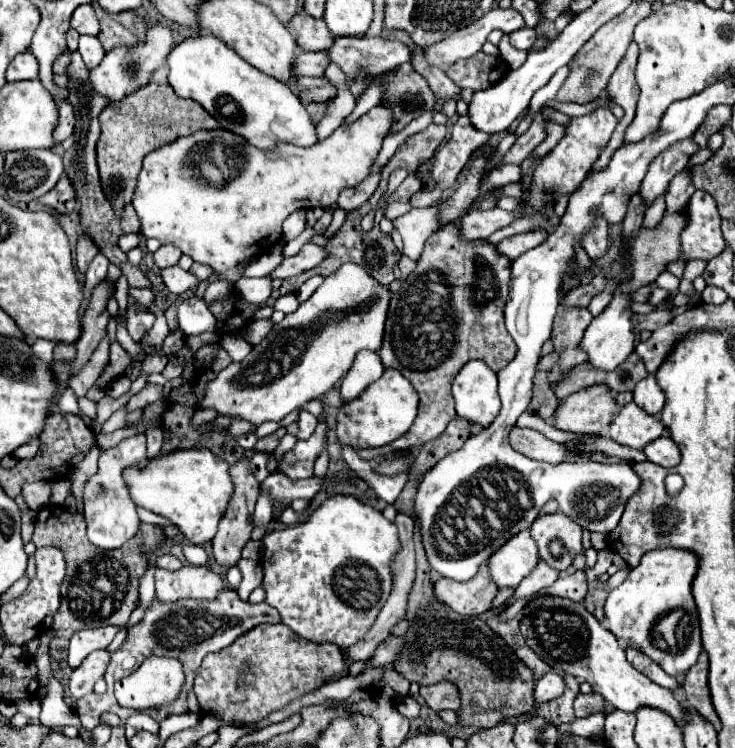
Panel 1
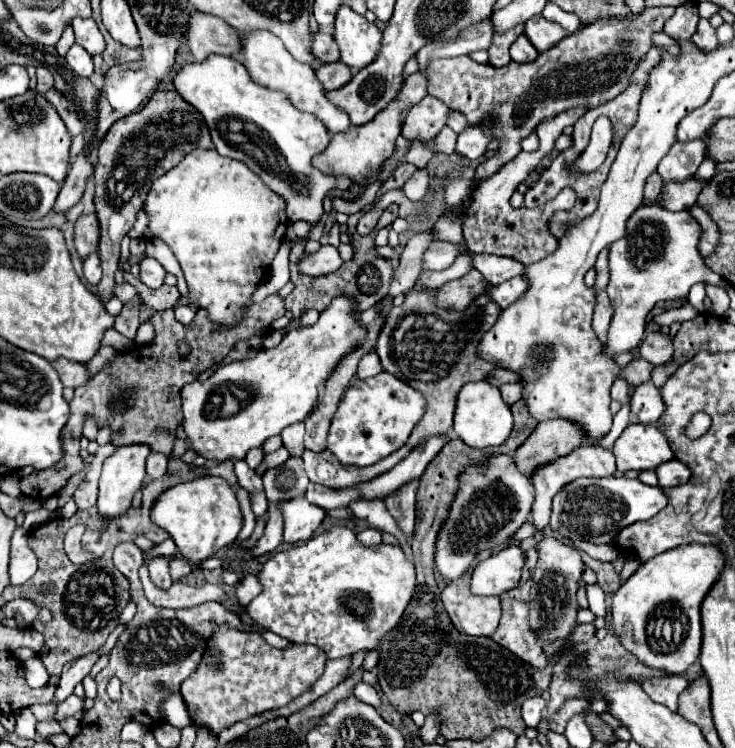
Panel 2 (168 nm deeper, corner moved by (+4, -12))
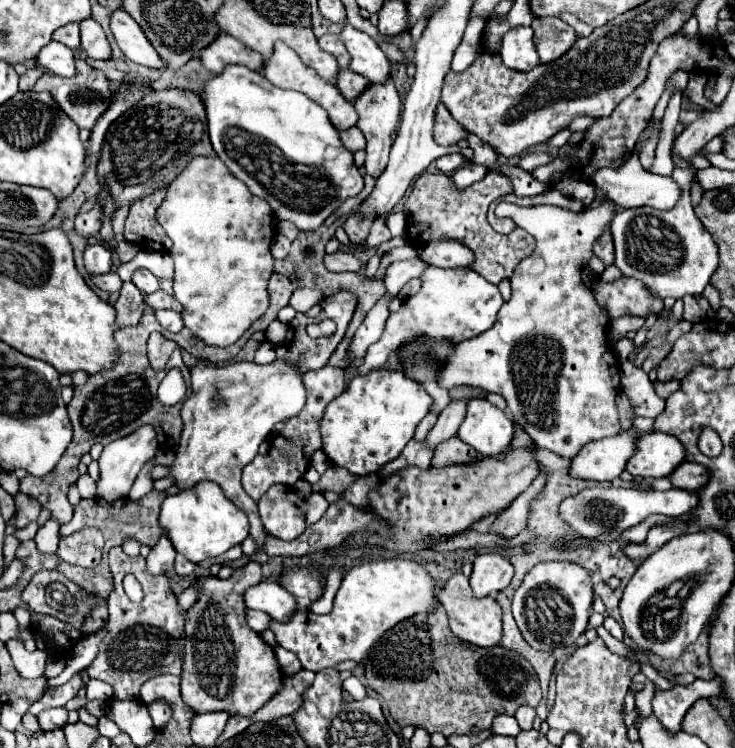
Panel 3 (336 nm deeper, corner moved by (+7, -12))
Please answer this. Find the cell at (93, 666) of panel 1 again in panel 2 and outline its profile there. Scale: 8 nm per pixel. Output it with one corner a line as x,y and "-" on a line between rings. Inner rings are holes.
72,694
72,696
66,698
62,704
58,704
56,714
54,714
54,720
60,722
60,720
64,720
64,718
68,718
68,716
74,716
78,710
82,710
82,706
84,706
84,702
82,702
78,696

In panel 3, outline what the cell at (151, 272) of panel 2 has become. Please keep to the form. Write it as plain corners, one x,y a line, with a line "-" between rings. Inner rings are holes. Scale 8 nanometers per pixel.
137,270
133,274
133,284
141,292
155,292
155,290
159,290
159,280
149,270

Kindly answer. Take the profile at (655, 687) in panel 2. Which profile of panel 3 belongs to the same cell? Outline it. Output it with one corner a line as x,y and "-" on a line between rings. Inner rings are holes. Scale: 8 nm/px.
695,680
687,686
673,686
671,690
657,690
653,696
653,714
661,718
661,724
669,732
679,732
685,712
693,706
695,700
719,696
719,680

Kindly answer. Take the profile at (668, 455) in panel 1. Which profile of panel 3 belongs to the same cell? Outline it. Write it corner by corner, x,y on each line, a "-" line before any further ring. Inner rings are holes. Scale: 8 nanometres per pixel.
683,462
673,470
669,480
671,480
673,488
687,490
687,492
697,492
697,488
701,488
707,482
707,468
701,466
701,464

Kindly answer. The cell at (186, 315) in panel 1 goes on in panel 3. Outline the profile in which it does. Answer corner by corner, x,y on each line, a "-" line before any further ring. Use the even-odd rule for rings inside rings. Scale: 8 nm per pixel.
159,310
155,312
157,314
157,320
163,328
167,328
169,332
179,332
183,328
183,318
179,312
173,312
173,310

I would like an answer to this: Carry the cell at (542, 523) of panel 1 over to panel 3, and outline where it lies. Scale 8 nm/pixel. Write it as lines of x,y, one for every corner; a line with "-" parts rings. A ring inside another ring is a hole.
551,560
527,572
521,588
513,596
513,618
531,648
551,652
555,648
573,646
579,634
587,630
591,604
593,584
587,570
575,562

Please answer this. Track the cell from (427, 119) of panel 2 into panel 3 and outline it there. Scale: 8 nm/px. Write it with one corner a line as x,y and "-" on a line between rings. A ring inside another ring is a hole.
439,104
437,112
435,112
435,126
433,126
433,138
437,144
441,146
453,146
459,140
463,140
465,130
461,128
461,124
449,114
449,110

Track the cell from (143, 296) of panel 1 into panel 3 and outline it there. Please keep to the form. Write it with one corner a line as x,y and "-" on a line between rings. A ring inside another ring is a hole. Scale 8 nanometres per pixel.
107,272
105,276
93,276
93,284
95,284
99,290
105,290
105,292
113,294
113,292
121,292
123,280
121,280
115,272

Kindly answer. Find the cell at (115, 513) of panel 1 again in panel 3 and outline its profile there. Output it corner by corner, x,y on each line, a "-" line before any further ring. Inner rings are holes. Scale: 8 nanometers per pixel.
139,428
137,432
115,440
113,444
107,444
103,448
103,454
99,458
99,480
97,480
97,496
105,502
115,502
119,498
127,498
141,466
153,458
157,452
157,438
153,428

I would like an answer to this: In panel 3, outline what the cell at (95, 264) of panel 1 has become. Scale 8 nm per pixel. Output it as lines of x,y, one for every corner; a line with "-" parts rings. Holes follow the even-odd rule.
101,244
87,246
83,258
85,258
85,268
87,268
89,276
107,274
111,268
111,252
105,250

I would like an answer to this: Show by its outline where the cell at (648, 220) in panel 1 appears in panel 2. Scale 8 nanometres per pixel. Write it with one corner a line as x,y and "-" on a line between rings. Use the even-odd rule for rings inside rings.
704,158
704,162
700,164
700,168
698,168
698,172
696,172
696,176
698,178
702,178
702,180
710,180
712,176
716,174
716,160
712,160
712,158

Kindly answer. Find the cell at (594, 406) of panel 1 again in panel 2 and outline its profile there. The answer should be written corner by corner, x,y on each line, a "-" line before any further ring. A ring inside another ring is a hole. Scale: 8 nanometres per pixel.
554,418
548,422
540,422
530,438
514,452
514,464
524,476
532,476
536,468
566,456
574,448
584,442
580,428
576,424
568,424
568,420

